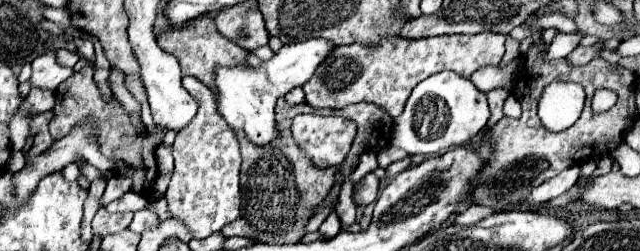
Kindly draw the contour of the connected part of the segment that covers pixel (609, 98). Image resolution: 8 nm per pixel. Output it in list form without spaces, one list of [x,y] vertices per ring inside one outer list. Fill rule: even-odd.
[[[599,89],[592,99],[592,111],[594,113],[607,111],[616,104],[616,101],[618,101],[616,93],[608,89]]]

